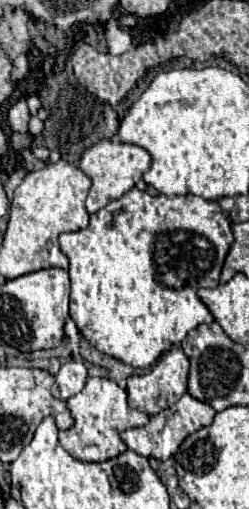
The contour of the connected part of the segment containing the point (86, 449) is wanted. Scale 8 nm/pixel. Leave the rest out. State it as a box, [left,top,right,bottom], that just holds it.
[60,377,148,461]

